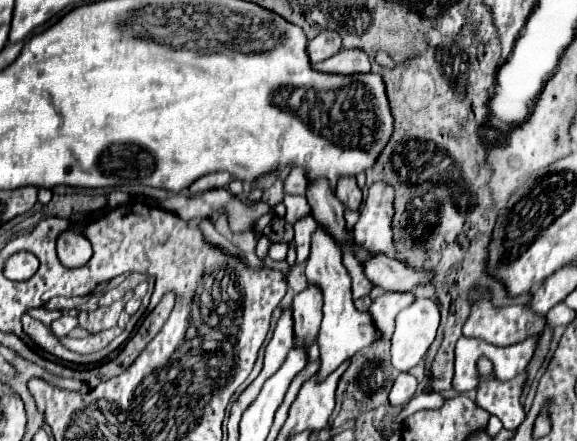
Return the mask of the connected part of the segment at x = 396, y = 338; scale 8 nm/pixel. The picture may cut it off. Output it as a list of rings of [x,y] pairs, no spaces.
[[[418,298],[412,306],[402,310],[396,316],[396,330],[392,336],[392,366],[400,372],[408,372],[410,368],[414,368],[422,360],[422,356],[428,352],[430,344],[434,342],[438,324],[440,324],[440,310],[434,300]]]

